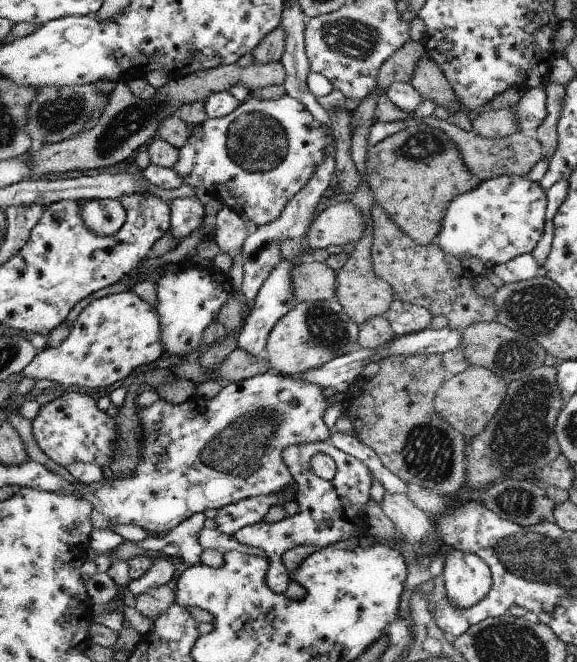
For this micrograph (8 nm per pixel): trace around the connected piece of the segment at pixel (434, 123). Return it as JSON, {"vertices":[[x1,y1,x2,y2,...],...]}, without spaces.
{"vertices":[[430,115,429,118,423,118,420,121,433,128,438,128,449,136,455,143,455,148,457,148,465,168,480,181,501,175,526,176,535,164,543,158,541,144,536,139,523,136,519,131,515,131,509,136,487,139,479,136,473,130,465,131,445,120,437,119,435,115]]}

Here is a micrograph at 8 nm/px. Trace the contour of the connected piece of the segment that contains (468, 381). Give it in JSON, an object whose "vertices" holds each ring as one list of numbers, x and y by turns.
{"vertices":[[469,366,463,372,448,376,433,396,433,412,437,412,451,428,470,438,479,434,497,412,505,396,507,383,483,367]]}

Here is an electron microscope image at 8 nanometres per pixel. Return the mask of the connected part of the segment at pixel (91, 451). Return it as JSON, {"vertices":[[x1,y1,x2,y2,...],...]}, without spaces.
{"vertices":[[67,390,59,392,51,402,39,406,37,416,30,422,31,432,39,450,49,460,53,460,55,464,59,464,59,466,63,466,65,469,73,462,89,462,91,464,97,464,106,473,107,464,111,462,115,449,116,424,113,418,108,416,105,411,97,409,95,403,89,395]]}

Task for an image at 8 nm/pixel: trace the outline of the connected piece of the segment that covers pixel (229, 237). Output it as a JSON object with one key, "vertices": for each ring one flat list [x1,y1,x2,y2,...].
{"vertices":[[223,207,215,214,214,241,219,252,229,256,229,260,233,260,239,254,249,231,244,220,230,208]]}

